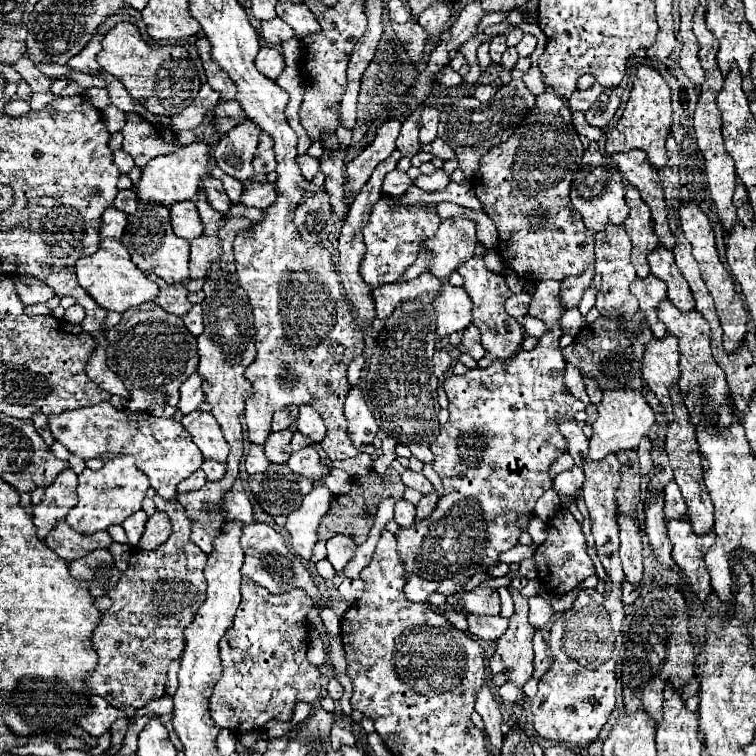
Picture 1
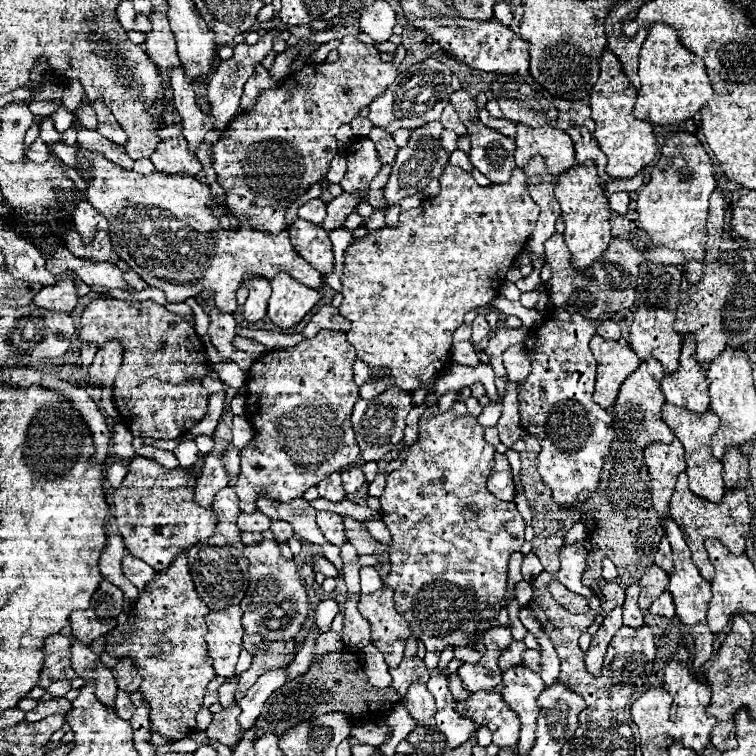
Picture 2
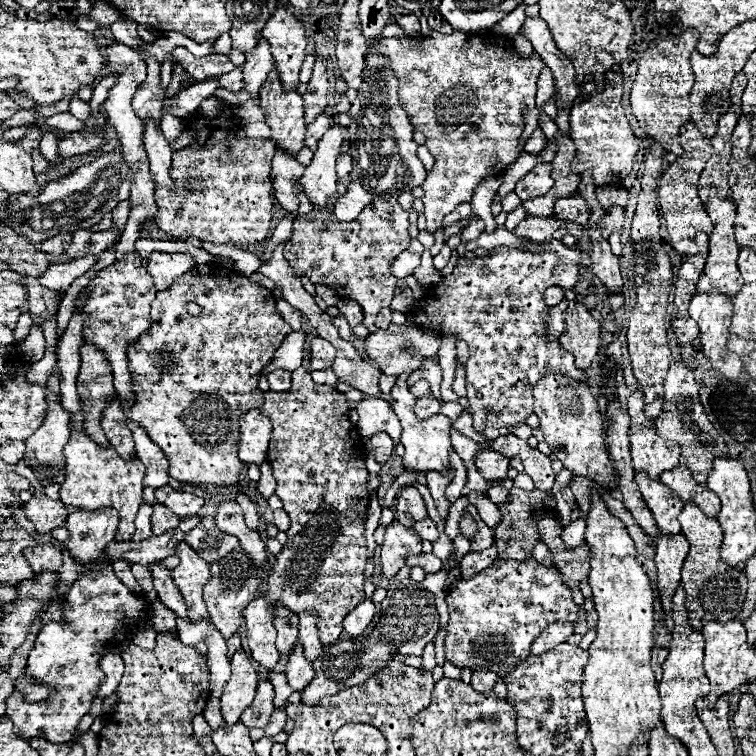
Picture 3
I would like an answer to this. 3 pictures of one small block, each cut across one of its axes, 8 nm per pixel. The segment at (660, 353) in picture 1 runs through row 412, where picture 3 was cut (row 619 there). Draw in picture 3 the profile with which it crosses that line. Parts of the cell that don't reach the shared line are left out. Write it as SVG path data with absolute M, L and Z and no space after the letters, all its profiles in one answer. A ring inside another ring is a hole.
M664 534L658 536L656 540L656 568L658 568L658 592L660 592L660 602L662 602L665 614L664 623L671 633L674 628L672 619L671 603L672 596L678 588L680 582L680 570L684 564L684 558L688 554L688 542L684 538L684 534L674 534L670 538L666 538Z

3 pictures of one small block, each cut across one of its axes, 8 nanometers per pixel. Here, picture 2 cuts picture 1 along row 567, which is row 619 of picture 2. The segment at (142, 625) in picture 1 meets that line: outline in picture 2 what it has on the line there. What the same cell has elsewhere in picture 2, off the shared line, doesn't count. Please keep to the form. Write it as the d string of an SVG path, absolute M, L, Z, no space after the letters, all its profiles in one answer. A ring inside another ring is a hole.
M180 554L170 568L158 572L154 580L150 582L146 592L140 592L134 612L128 614L128 622L118 626L112 636L106 642L106 652L116 658L132 658L134 664L140 668L142 684L140 690L144 698L148 700L150 706L150 722L152 722L152 732L158 732L162 736L168 736L172 740L182 740L190 736L196 728L196 712L202 706L206 686L216 678L214 666L208 656L208 646L206 646L206 614L208 606L200 602L190 572L188 572L188 560L186 554Z

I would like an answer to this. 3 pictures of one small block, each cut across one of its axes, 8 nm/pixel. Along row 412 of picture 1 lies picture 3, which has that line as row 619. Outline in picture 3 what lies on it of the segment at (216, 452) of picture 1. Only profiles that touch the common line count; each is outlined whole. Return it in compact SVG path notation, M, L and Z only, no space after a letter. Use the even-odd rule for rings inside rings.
M180 542L176 546L176 556L182 560L174 570L172 570L172 580L180 588L186 606L188 606L188 618L190 622L202 622L210 620L206 604L204 604L204 584L210 580L210 568L208 564L186 544Z

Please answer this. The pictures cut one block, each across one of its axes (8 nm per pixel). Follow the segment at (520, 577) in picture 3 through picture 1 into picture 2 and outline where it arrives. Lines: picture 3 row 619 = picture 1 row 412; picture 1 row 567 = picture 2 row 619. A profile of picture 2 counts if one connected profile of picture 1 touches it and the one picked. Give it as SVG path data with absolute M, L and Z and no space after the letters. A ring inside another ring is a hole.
M432 404L420 418L420 432L418 432L418 440L410 446L404 464L390 472L388 476L388 484L384 494L380 496L380 504L382 504L382 520L386 524L386 528L390 530L392 536L392 544L390 544L390 574L386 578L382 578L382 584L386 588L394 590L394 608L402 614L402 618L406 618L406 622L410 624L412 634L422 640L426 644L426 656L424 662L430 666L436 666L436 662L440 660L440 652L446 646L468 646L476 640L476 628L480 622L488 622L494 620L500 612L500 600L504 598L506 590L508 590L508 558L512 552L518 552L520 546L524 544L524 518L520 516L520 512L516 510L516 504L512 502L504 502L498 500L496 496L492 496L486 490L486 478L490 476L490 470L494 466L494 446L484 442L484 428L476 422L474 416L464 414L464 416L454 416L452 412L438 412L438 406Z

